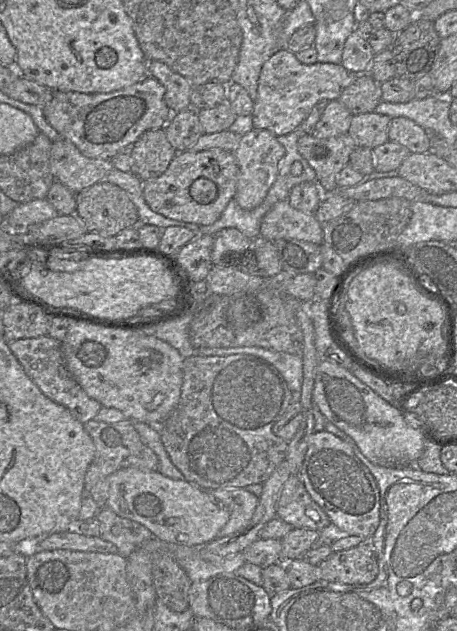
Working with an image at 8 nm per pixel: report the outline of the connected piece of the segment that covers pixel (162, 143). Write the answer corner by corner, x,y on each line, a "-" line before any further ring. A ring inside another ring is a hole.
163,128
148,130
132,145
131,172
142,181
158,177
176,153

